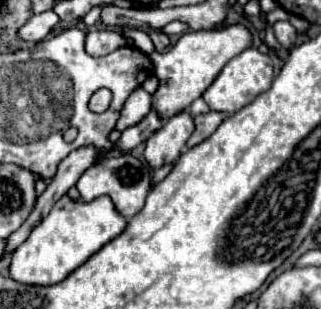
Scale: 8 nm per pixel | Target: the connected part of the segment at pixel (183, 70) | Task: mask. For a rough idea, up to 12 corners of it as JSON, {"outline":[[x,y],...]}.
{"outline":[[242,25],[184,33],[150,53],[160,119],[188,111],[252,45]]}

